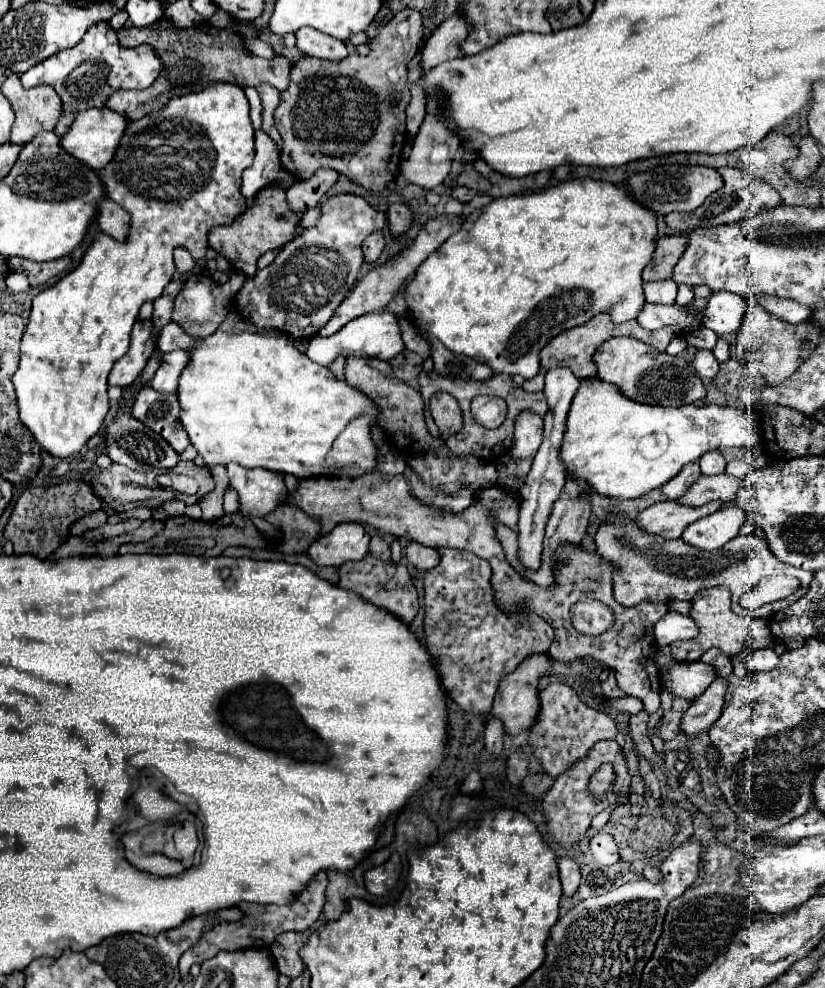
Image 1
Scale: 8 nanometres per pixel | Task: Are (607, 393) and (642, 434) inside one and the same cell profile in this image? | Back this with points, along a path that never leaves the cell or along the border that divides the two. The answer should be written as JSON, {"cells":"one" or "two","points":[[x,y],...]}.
{"cells":"one","points":[[630,410]]}

